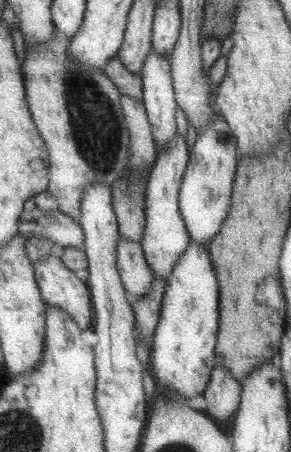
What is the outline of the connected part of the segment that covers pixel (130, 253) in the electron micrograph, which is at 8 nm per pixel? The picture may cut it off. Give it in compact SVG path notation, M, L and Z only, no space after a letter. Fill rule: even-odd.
M121 238L117 248L117 267L121 280L132 299L144 298L151 288L155 274L146 262L140 242Z

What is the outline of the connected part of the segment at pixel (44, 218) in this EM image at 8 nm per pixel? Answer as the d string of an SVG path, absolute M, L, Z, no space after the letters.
M35 208L33 211L26 211L21 221L21 232L27 237L44 235L56 244L67 247L78 247L82 250L85 247L85 231L81 222L76 223L73 216L62 210L44 212Z

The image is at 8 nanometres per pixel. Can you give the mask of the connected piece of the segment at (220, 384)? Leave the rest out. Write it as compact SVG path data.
M215 366L203 394L206 400L203 412L219 425L231 421L240 406L241 390L241 383L223 366Z

